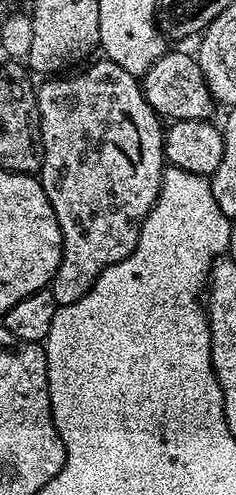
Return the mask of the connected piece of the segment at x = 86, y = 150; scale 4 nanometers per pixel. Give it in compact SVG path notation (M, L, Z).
M100 57L97 63L91 63L80 69L85 71L48 77L41 82L44 84L36 87L40 140L44 150L38 178L58 217L64 242L64 260L58 265L50 284L57 307L65 307L81 299L106 268L132 252L138 241L140 226L160 192L166 166L165 128L160 127L161 116L146 101L141 80L126 73L126 69L113 59Z

